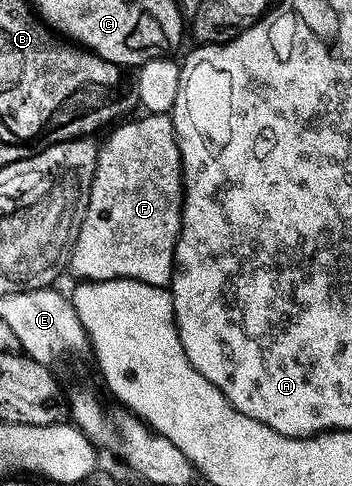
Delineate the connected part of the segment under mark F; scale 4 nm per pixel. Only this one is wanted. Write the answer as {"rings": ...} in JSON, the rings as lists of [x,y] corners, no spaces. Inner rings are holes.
{"rings":[[[147,113],[141,116],[141,119],[129,118],[113,126],[112,136],[100,147],[90,189],[90,205],[86,209],[76,244],[72,246],[70,271],[77,275],[77,280],[137,279],[140,283],[162,288],[171,284],[172,262],[184,216],[184,163],[180,160],[171,118]]]}

